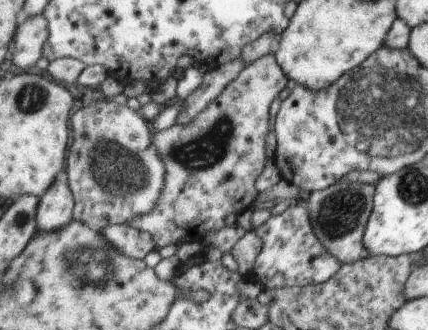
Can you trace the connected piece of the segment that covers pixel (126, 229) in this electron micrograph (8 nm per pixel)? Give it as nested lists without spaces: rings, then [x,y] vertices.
[[[130,224],[110,225],[98,231],[104,235],[104,239],[114,243],[114,249],[122,251],[126,257],[132,259],[142,260],[156,249],[150,233],[138,231]]]

